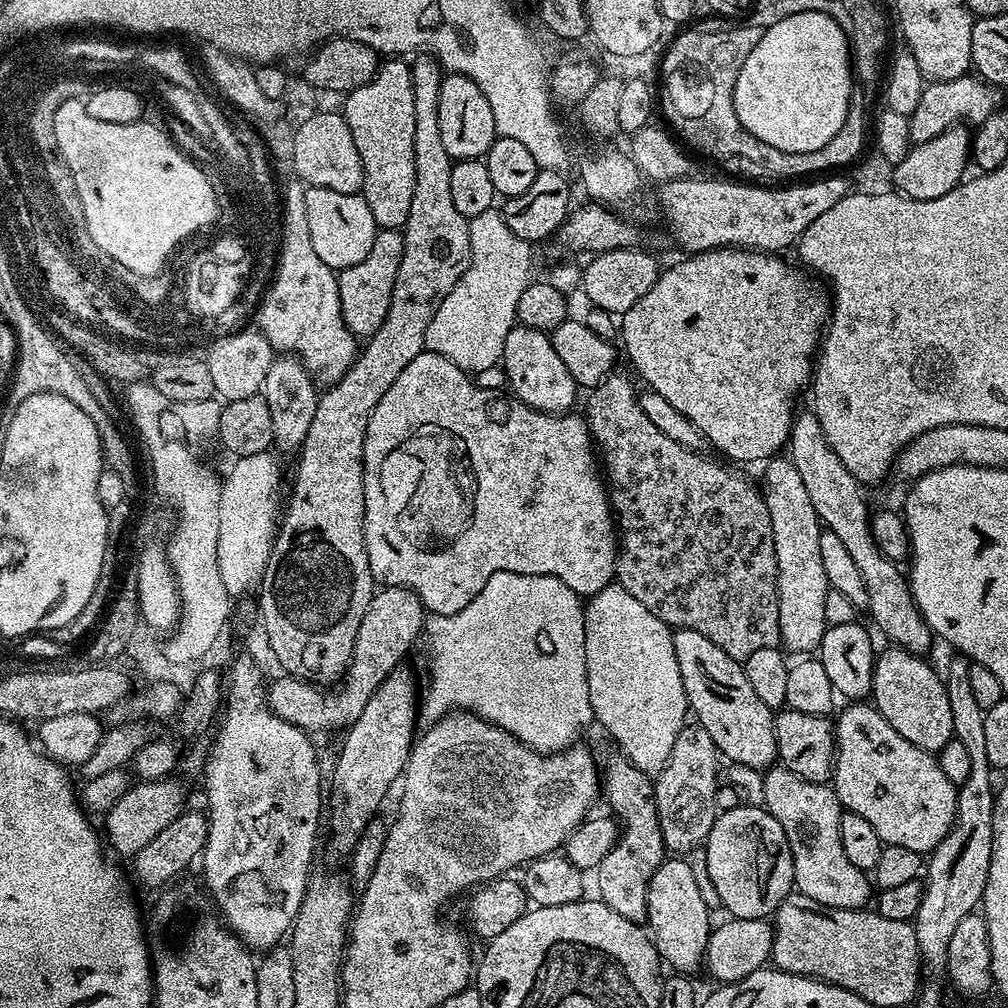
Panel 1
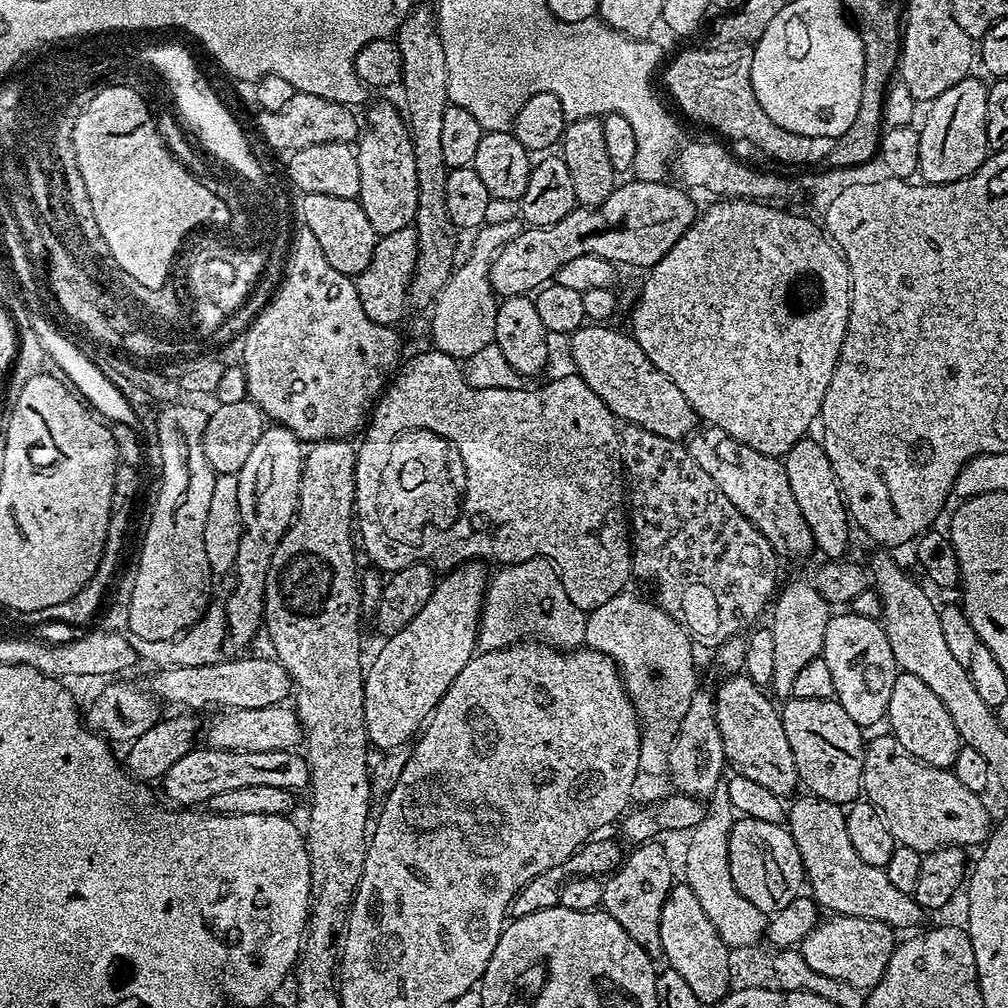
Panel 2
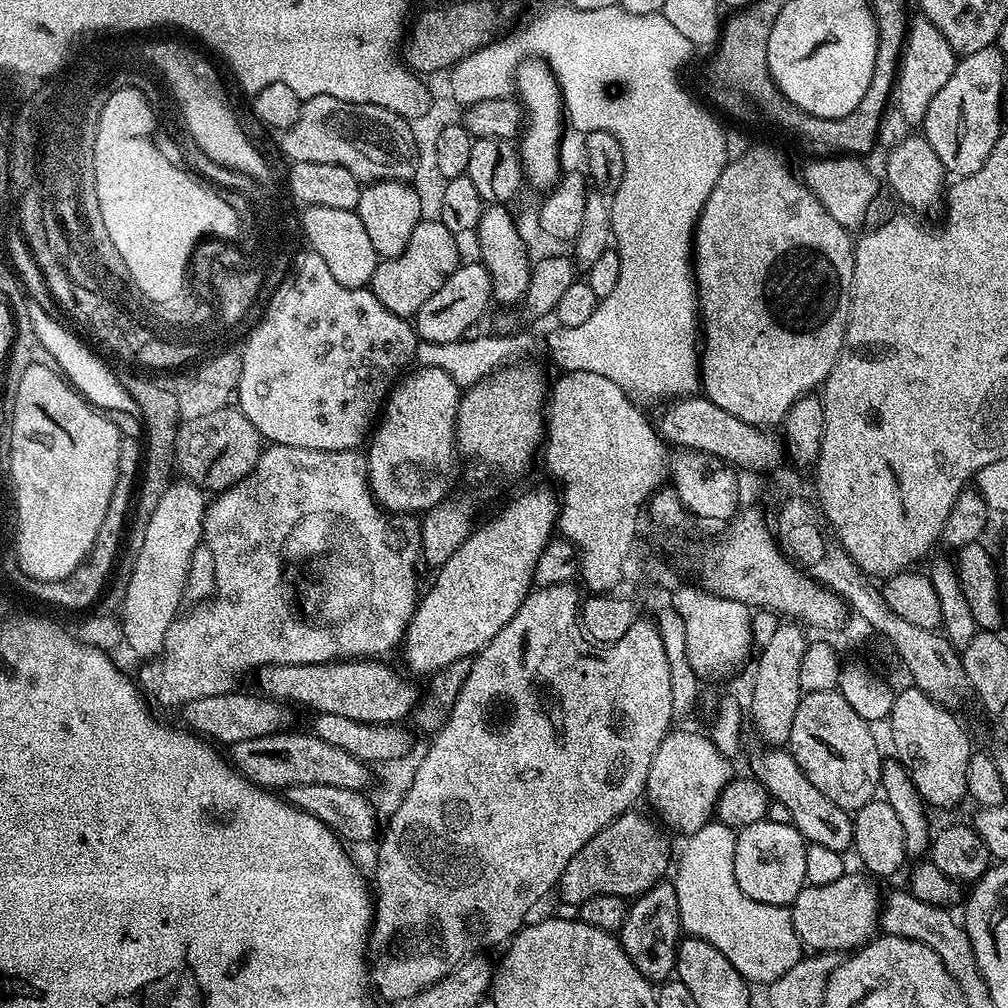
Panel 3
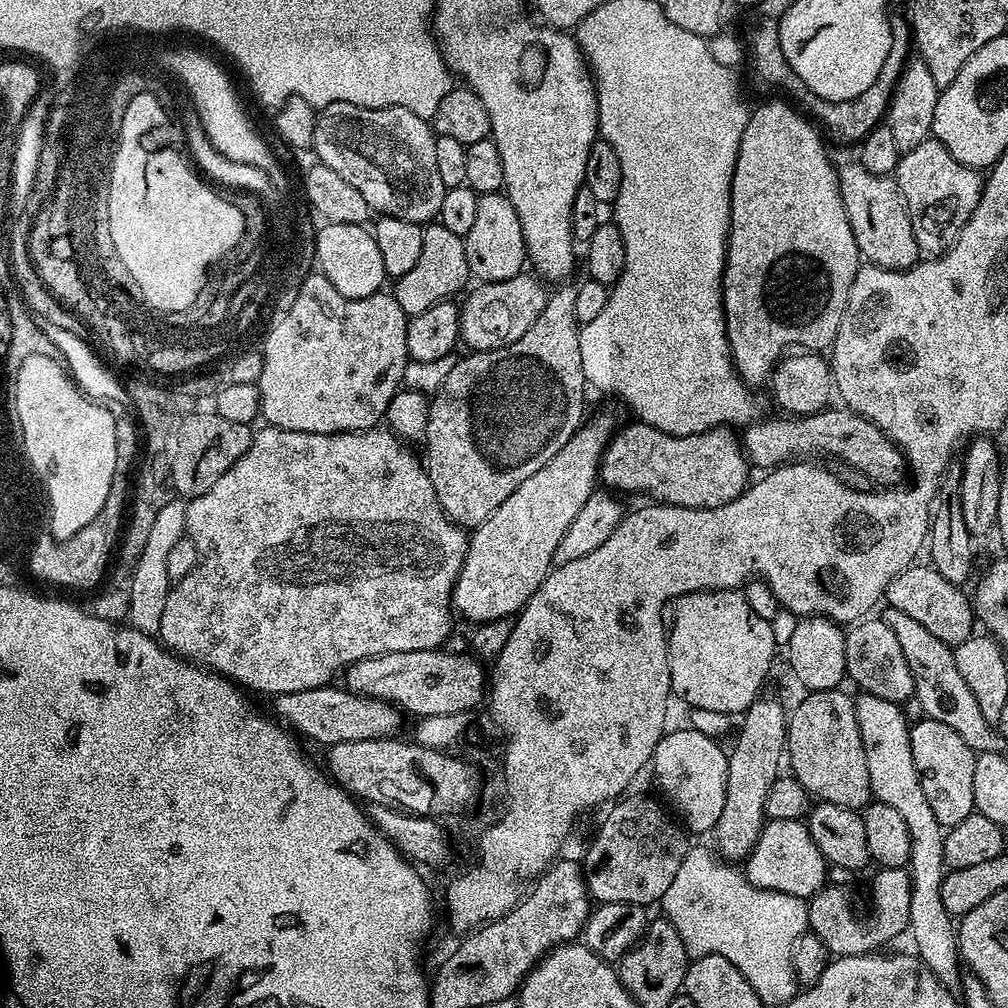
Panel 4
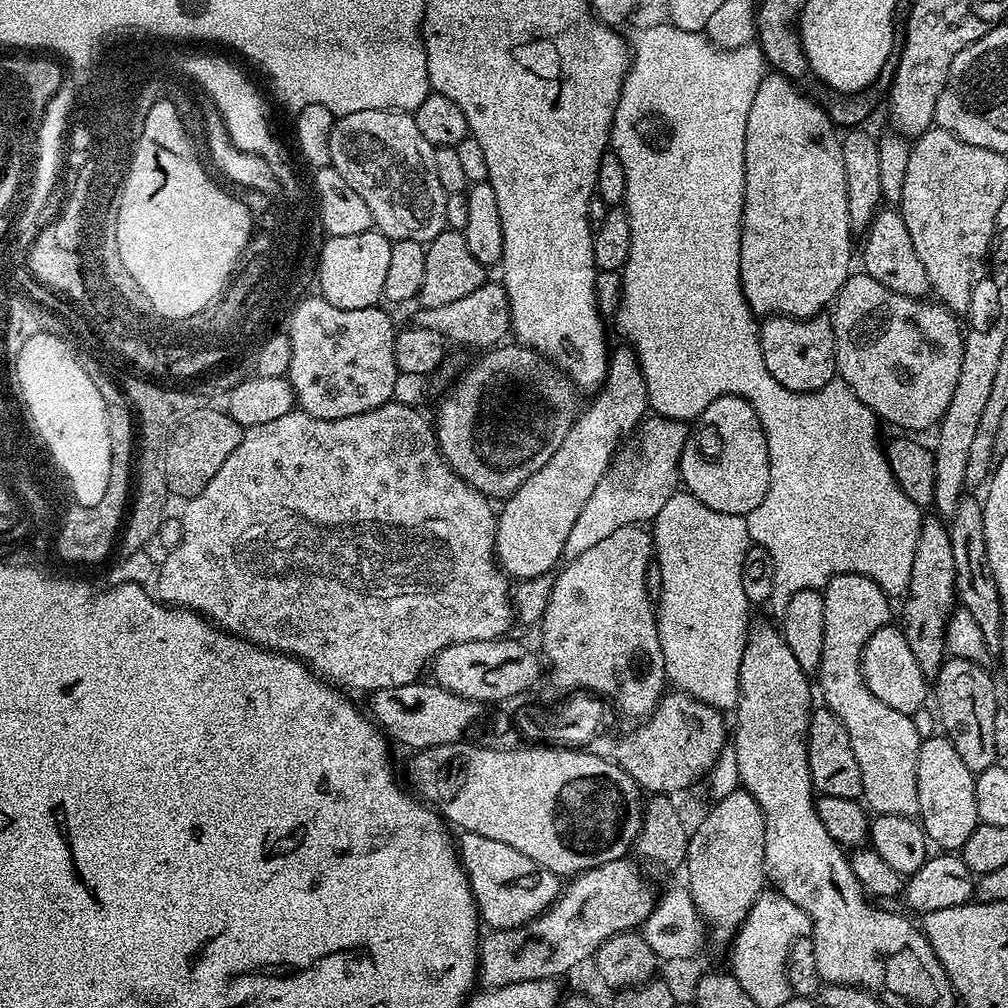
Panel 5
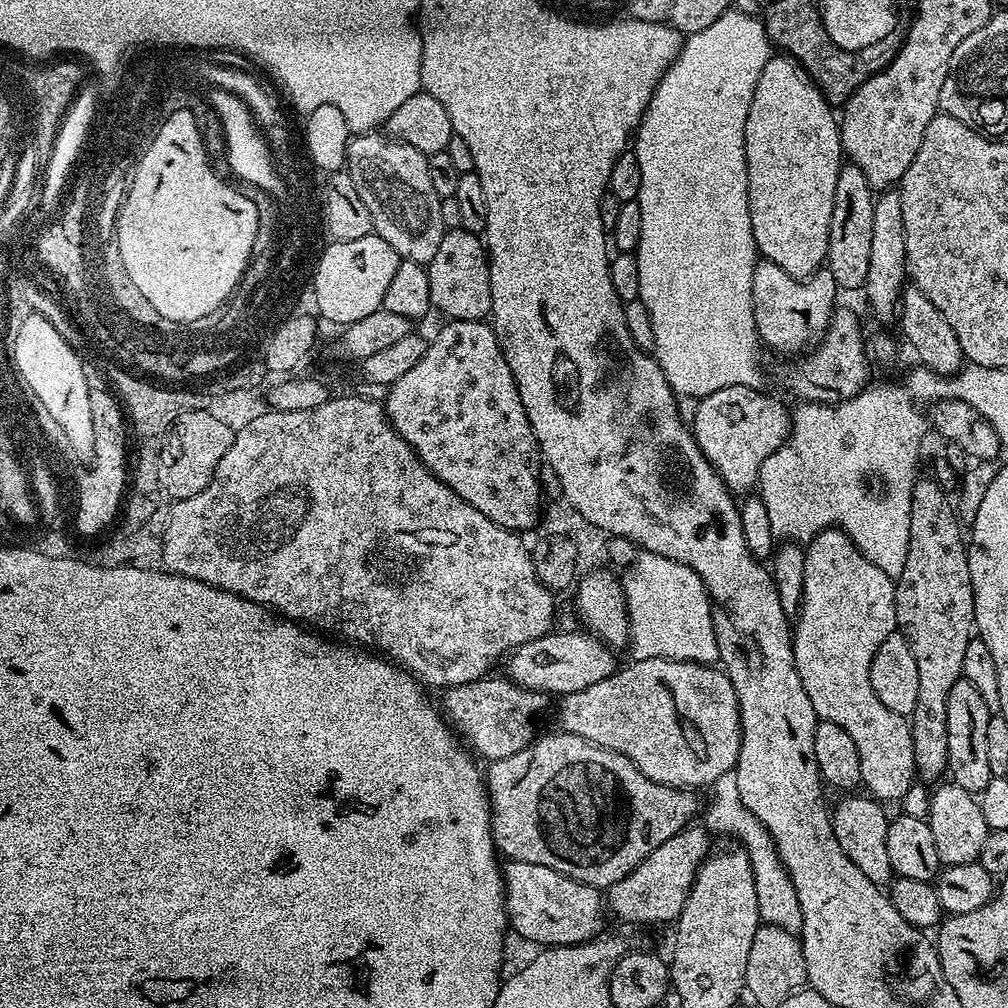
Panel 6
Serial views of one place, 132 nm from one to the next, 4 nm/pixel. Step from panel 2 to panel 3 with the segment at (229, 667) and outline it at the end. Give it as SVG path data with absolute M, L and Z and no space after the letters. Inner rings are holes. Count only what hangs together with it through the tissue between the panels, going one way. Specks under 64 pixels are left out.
M345 658L331 664L271 664L259 669L254 679L261 693L270 700L301 704L313 713L342 714L354 722L394 724L413 715L418 704L416 688L388 664L376 658Z

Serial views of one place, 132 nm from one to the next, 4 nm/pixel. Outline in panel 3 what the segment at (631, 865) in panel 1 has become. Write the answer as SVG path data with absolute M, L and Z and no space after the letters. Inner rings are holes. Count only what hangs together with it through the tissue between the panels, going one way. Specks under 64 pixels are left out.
M661 882L628 905L624 924L618 930L620 945L626 950L630 962L648 980L663 982L676 971L676 947L682 939L678 895L672 882Z

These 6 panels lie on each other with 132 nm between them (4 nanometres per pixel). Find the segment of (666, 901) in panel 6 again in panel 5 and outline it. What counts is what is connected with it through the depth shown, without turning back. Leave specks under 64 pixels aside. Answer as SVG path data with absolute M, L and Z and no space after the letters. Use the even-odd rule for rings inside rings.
M625 858L580 872L561 887L556 901L542 915L517 928L489 931L478 944L479 983L491 990L530 980L556 980L566 975L571 968L578 967L583 960L591 961L602 942L606 942L614 934L639 929L644 920L650 918L658 899L658 892L648 885L648 880L640 873L639 867L641 865L635 859Z

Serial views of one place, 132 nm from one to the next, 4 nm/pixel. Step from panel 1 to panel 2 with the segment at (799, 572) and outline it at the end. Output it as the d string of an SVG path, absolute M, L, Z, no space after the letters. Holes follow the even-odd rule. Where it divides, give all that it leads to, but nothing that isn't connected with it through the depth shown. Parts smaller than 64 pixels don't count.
M807 579L792 580L783 588L784 585L779 589L770 608L770 616L772 612L770 627L774 634L774 678L770 692L776 698L791 697L794 682L798 679L799 672L805 668L806 662L815 660L821 655L823 638L830 617L829 603L815 589L812 582Z

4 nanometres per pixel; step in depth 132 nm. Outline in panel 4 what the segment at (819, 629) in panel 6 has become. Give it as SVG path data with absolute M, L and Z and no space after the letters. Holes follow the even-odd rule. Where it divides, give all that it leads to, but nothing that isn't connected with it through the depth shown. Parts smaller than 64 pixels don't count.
M860 694L855 697L856 717L862 734L862 750L866 750L866 766L870 770L870 790L875 803L885 804L902 814L906 826L910 829L910 858L907 870L912 875L910 890L910 922L907 935L912 936L915 955L920 957L933 974L949 990L956 990L962 984L962 961L958 947L958 932L954 927L953 917L949 916L946 906L942 906L940 883L944 880L946 865L944 863L944 834L946 829L934 818L934 810L930 810L930 802L926 802L926 794L922 794L922 786L918 778L918 770L914 766L914 754L910 750L910 720L904 717L904 708L894 702L886 702L877 696Z

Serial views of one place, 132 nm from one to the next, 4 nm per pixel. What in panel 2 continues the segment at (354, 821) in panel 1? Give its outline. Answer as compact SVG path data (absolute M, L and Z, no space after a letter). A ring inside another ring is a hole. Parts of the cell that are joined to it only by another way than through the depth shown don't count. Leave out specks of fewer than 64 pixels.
M469 562L441 575L426 606L422 606L422 610L418 610L418 614L414 614L414 618L410 618L410 622L402 630L391 633L385 639L388 641L381 646L380 653L373 658L372 664L370 660L364 674L364 713L368 739L373 749L403 749L425 727L428 717L432 715L446 690L450 690L450 682L458 678L462 666L466 666L466 662L477 655L476 634L480 630L480 609L484 606L490 581L490 572L484 568L487 567L483 563Z

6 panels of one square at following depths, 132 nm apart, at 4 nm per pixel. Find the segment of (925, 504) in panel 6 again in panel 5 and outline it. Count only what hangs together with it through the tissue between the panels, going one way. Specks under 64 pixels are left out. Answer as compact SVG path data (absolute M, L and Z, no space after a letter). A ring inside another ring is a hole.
M925 519L920 525L918 546L914 550L914 566L904 603L904 637L922 666L922 674L935 678L946 659L946 626L958 599L955 584L954 550L951 549L949 525L943 519Z

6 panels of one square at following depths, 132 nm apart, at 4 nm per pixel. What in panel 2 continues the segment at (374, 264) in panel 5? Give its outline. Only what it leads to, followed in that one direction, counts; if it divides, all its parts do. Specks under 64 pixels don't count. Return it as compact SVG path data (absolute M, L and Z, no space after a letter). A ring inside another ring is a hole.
M309 192L303 193L299 199L303 227L309 228L314 238L318 238L322 254L326 254L326 262L330 262L334 270L353 278L366 270L366 266L370 266L378 237L374 226L370 226L370 218L366 218L359 199L330 198L330 194Z

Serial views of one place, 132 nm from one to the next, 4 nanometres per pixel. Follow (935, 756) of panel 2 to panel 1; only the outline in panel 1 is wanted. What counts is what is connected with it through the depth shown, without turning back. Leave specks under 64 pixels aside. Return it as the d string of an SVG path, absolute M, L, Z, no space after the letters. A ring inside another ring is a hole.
M888 646L884 653L881 651L875 657L870 700L906 742L938 754L954 738L954 717L950 714L950 698L946 698L941 673L936 673L924 659L923 655L895 646Z

